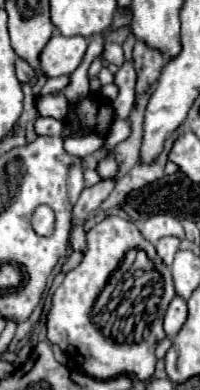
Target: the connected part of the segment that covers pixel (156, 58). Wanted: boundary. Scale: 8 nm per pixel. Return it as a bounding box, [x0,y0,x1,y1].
[134,42,166,92]

